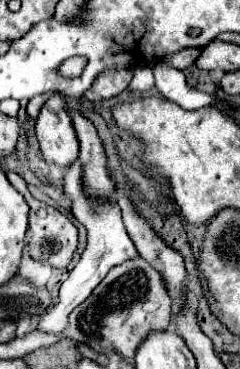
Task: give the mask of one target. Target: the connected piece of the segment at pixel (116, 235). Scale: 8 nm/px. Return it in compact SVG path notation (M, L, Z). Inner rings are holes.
M77 159L75 163L71 163L65 169L65 177L63 177L63 191L71 201L71 213L73 217L85 225L87 229L87 249L83 251L79 263L75 265L75 269L69 273L67 281L61 285L59 289L59 301L55 303L55 307L51 307L39 321L39 329L49 331L49 333L59 333L65 325L67 325L67 317L73 311L73 307L77 307L81 301L85 301L91 291L105 279L105 275L109 273L109 269L139 257L131 237L125 231L123 219L121 219L121 209L117 205L117 201L105 201L105 199L97 199L97 197L89 197L85 193L85 185L83 185L83 165Z

